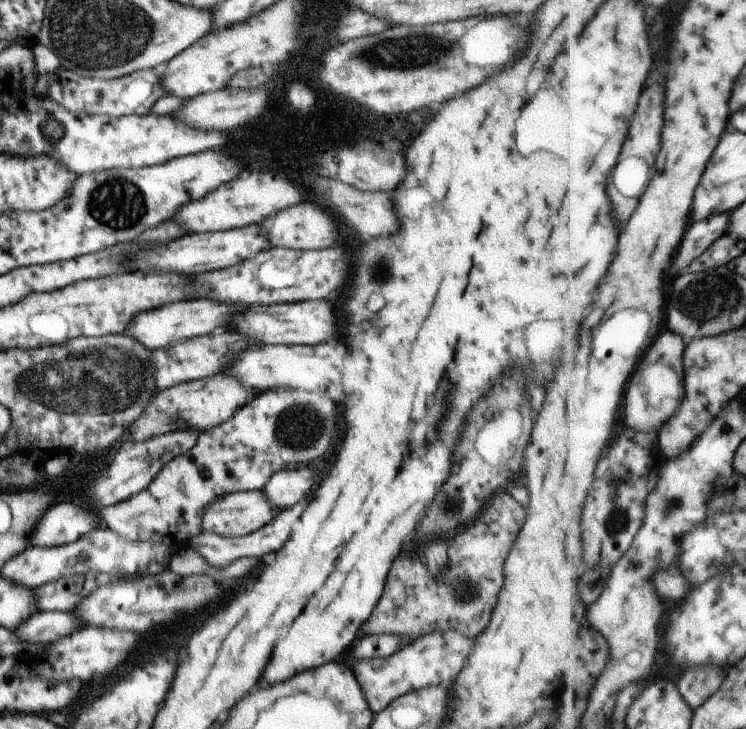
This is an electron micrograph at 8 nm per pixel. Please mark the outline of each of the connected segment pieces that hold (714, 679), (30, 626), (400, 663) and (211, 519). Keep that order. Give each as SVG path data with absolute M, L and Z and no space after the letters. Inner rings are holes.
M709 665L689 669L688 674L676 683L687 704L695 710L721 688L725 676L724 671L715 665Z
M39 611L14 631L22 641L35 647L41 643L55 642L83 627L87 626L82 626L82 622L71 611Z
M447 630L447 632L433 632L421 638L414 637L413 642L399 652L395 652L389 658L379 658L379 660L359 660L353 664L353 674L357 678L359 686L371 712L379 712L383 706L387 706L391 700L397 696L417 690L417 688L427 688L427 686L437 686L437 684L447 684L459 670L465 660L465 656L471 650L471 640L465 636Z
M262 490L241 491L222 496L208 504L201 517L201 528L203 531L219 536L242 537L263 528L279 513L280 510L264 495Z

